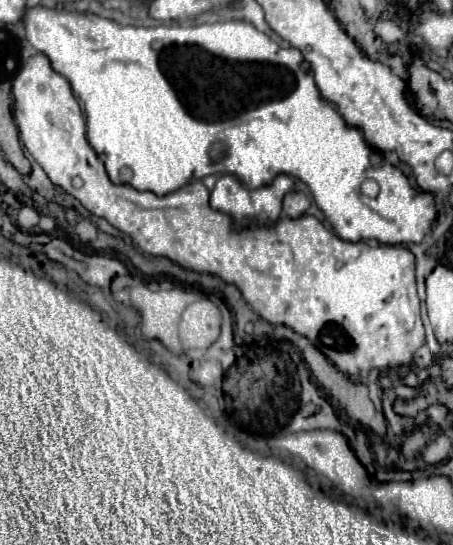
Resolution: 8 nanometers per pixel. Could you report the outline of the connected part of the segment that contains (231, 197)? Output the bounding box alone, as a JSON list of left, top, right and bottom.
[212,174,294,224]

